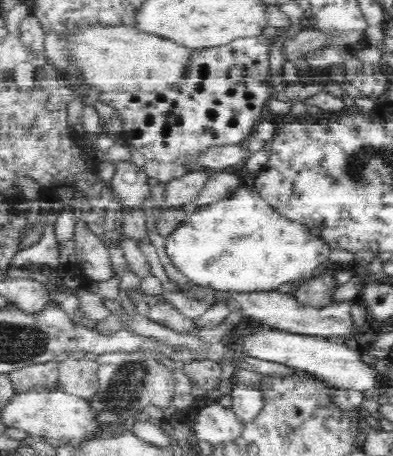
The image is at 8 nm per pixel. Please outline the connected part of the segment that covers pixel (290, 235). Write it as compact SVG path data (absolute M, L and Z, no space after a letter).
M238 188L230 198L200 207L164 240L164 248L174 266L192 282L215 290L236 290L245 293L276 291L282 284L310 280L316 269L328 262L332 247L324 238L314 236L303 222L292 222L278 214L254 188Z

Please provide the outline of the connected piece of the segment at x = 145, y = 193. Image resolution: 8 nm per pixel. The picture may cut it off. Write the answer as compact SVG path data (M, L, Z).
M118 163L111 181L111 188L120 198L123 208L130 213L142 210L146 198L150 198L149 176L134 164Z

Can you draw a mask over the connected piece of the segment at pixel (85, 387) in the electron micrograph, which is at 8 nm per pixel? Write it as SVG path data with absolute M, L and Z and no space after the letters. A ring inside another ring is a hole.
M69 356L66 360L57 362L58 387L66 395L92 399L98 391L98 370L99 364L92 358L77 360Z

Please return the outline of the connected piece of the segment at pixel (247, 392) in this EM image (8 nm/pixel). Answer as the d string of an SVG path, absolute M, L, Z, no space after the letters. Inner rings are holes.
M239 383L234 386L231 392L233 399L233 412L238 416L238 419L245 423L251 423L256 416L264 410L266 406L266 397L264 392L252 386L245 386Z

